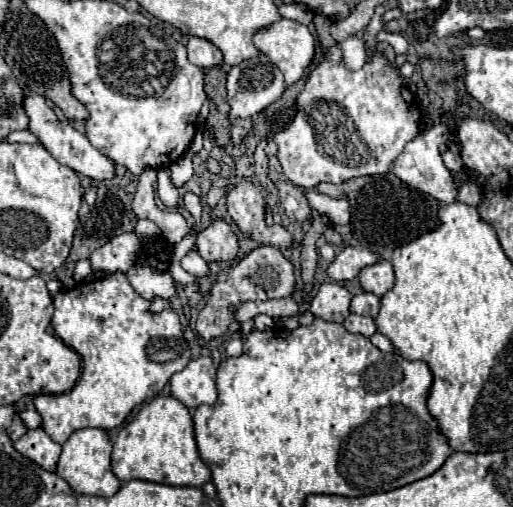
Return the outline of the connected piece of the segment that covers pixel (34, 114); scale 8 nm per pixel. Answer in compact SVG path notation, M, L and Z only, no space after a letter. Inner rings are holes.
M27 93L25 97L25 111L29 117L29 131L39 139L39 143L63 165L75 169L77 173L93 179L93 181L111 181L117 173L115 173L115 165L109 157L105 157L99 149L95 149L89 139L85 137L83 131L79 131L77 127L73 127L69 121L59 121L57 115L53 113L53 109L45 103L45 99L41 95L35 93Z

